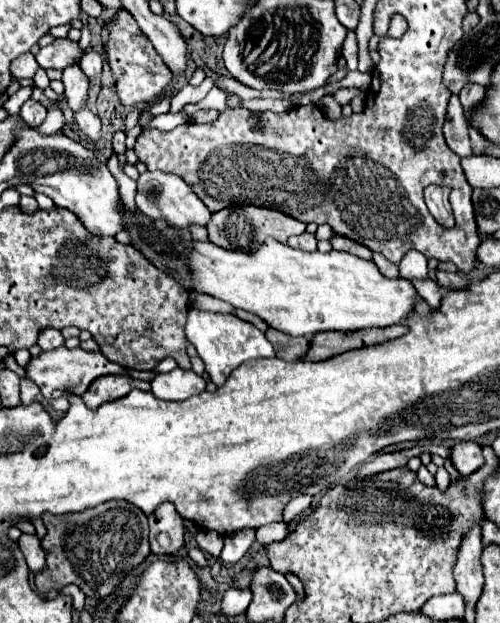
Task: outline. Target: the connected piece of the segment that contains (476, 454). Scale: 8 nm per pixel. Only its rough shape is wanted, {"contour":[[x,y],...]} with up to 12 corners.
{"contour":[[476,442],[452,448],[452,462],[466,478],[484,466]]}

